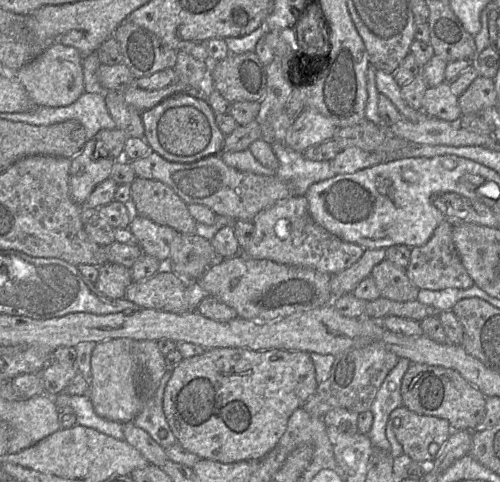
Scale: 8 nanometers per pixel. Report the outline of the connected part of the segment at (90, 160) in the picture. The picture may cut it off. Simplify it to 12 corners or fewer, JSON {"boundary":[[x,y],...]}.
{"boundary":[[94,138],[71,158],[69,191],[85,205],[111,176],[116,160],[97,153]]}

